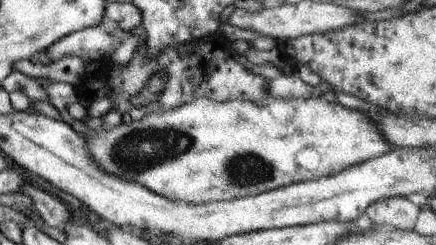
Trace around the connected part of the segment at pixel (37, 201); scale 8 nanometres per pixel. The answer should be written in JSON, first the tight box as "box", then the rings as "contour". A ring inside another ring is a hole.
{"box":[20,182,70,226],"contour":[[[24,182],[20,186],[20,194],[29,195],[40,219],[48,226],[60,226],[60,224],[66,224],[70,220],[67,205],[62,203],[56,195],[39,189],[34,183]]]}

